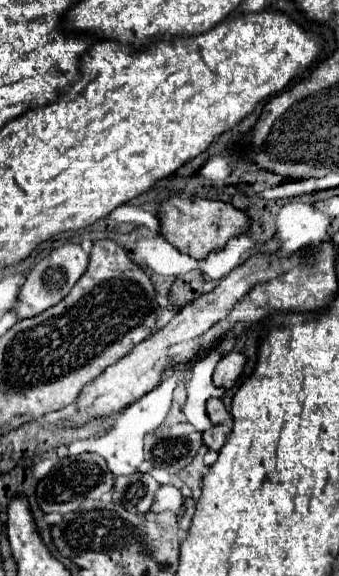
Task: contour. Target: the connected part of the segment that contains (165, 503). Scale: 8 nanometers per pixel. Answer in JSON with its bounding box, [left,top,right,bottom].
[150,485,182,513]

